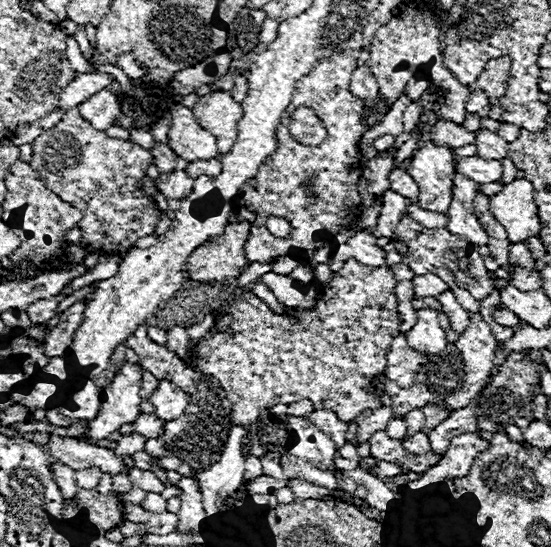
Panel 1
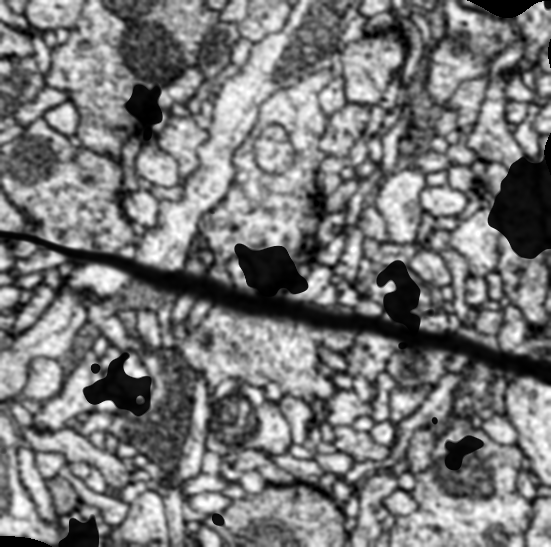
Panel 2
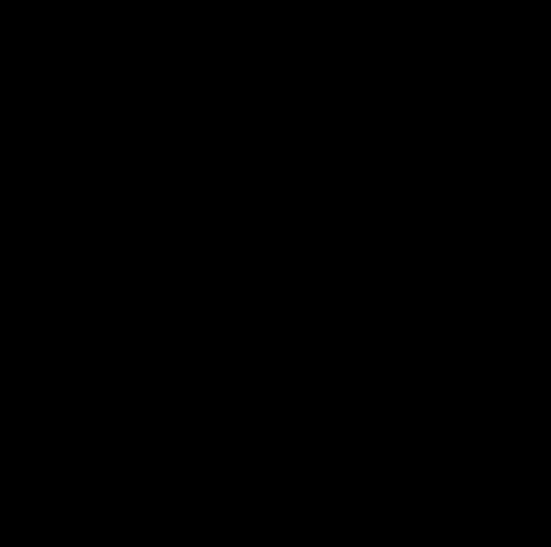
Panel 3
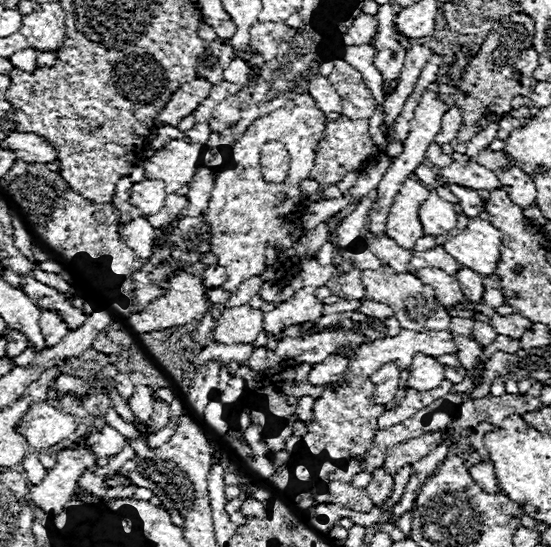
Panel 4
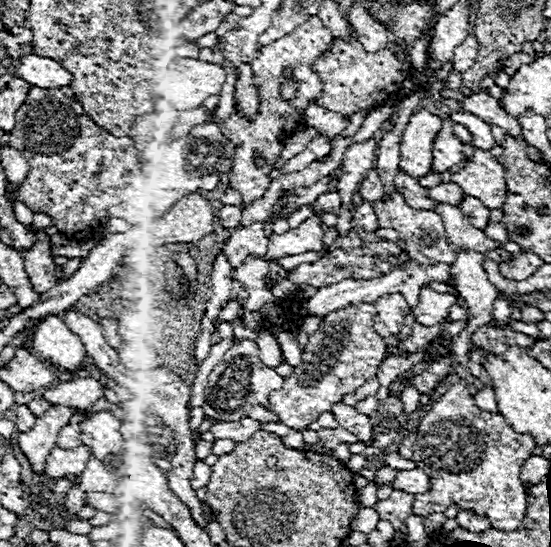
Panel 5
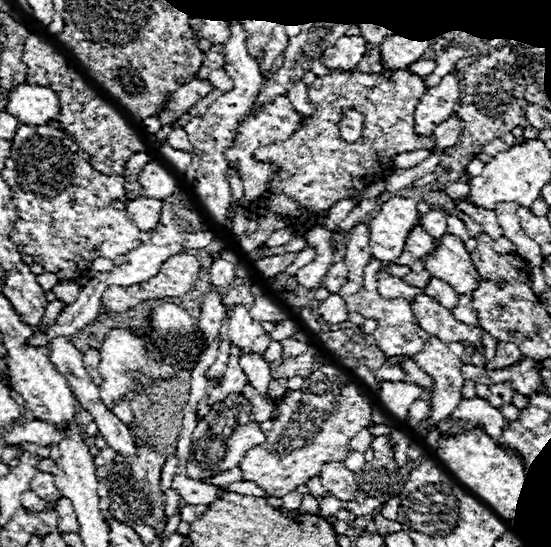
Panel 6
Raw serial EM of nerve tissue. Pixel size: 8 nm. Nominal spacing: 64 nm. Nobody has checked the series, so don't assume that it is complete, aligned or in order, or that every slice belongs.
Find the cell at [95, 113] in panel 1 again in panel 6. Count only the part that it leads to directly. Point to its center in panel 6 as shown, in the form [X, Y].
[32, 105]

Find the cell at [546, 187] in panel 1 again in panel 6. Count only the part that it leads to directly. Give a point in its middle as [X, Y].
[508, 307]

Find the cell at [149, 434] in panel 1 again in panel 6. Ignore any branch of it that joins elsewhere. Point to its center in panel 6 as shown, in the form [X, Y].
[35, 431]

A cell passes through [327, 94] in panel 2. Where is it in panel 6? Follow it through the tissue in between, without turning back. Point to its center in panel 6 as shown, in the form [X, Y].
[298, 92]

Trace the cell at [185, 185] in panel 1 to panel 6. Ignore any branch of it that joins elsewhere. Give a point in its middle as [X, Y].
[145, 211]

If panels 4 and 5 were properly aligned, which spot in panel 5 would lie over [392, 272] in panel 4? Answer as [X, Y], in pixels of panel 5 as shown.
[402, 201]

